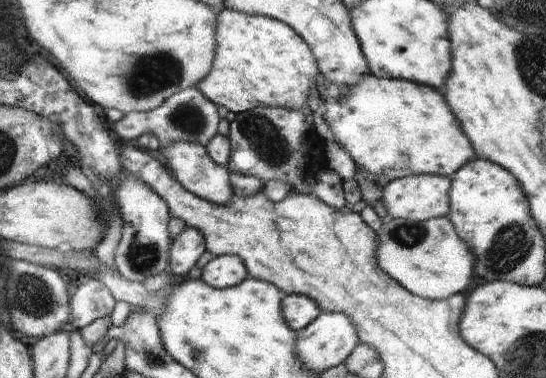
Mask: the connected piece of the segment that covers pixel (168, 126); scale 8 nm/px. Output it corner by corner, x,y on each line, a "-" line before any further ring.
193,87
169,96
161,106
149,112
125,114
121,120
115,122
113,130
127,142
135,140
143,134
153,134
159,140
159,146
163,148
166,144
173,144
173,142
194,142
206,147
209,140
217,134
219,119
216,104
205,98
197,87

